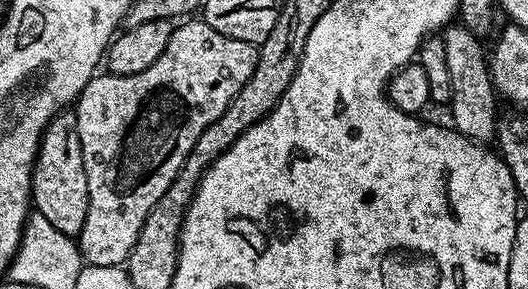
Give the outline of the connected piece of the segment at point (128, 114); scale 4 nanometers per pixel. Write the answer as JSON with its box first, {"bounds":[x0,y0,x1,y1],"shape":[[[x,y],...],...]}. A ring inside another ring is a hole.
{"bounds":[75,17,256,267],"shape":[[[193,17],[174,26],[167,49],[143,73],[98,73],[89,80],[75,100],[89,194],[87,221],[79,236],[86,264],[120,267],[128,260],[147,213],[175,181],[199,133],[223,117],[256,64],[254,44],[223,37]]]}

